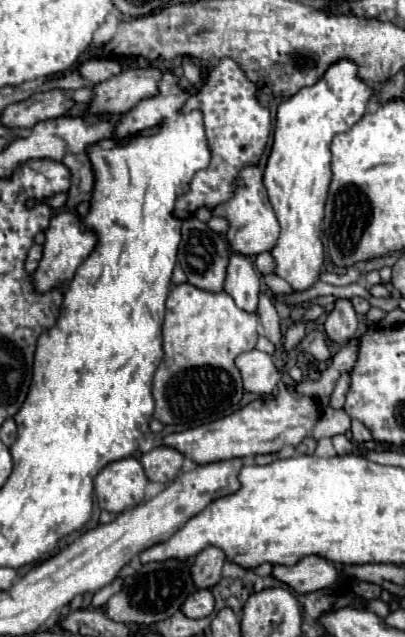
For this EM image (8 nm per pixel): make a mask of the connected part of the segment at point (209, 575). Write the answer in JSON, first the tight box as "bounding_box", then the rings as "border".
{"bounding_box":[191,546,225,588],"border":[[[207,546],[203,552],[197,554],[191,576],[197,588],[213,588],[221,580],[221,568],[225,564],[225,552],[215,546]]]}

